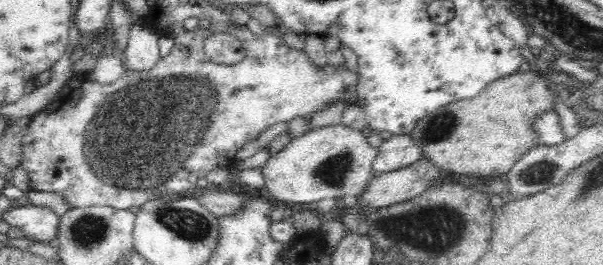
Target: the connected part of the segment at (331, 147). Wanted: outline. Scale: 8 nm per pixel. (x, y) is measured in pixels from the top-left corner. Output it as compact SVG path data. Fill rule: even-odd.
M340 123L310 129L300 138L290 140L280 152L271 154L261 168L268 192L276 199L296 207L314 206L324 198L345 198L363 194L374 178L372 163L378 150L372 148L362 132Z

